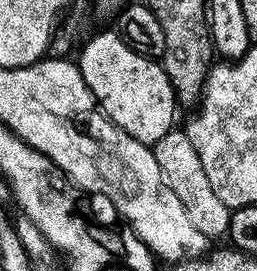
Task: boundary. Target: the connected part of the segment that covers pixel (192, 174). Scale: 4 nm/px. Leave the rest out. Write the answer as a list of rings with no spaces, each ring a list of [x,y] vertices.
[[[173,127],[169,133],[162,135],[154,146],[158,159],[158,167],[164,176],[164,182],[182,199],[182,207],[186,207],[186,215],[190,215],[190,223],[202,231],[210,239],[223,238],[228,232],[228,224],[232,218],[232,210],[210,187],[210,179],[206,179],[206,171],[202,171],[202,159],[198,159],[198,151],[194,151],[194,143],[190,143],[187,132],[183,128]]]

